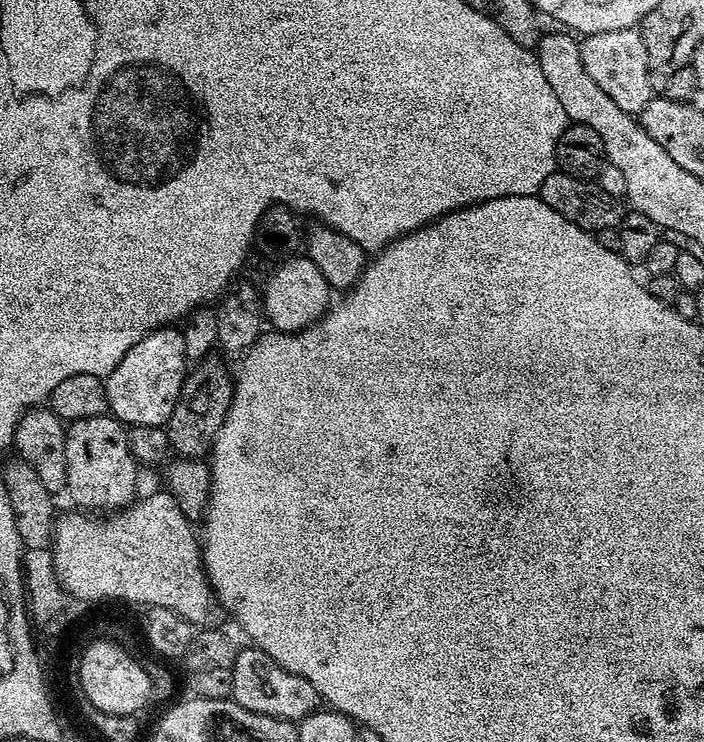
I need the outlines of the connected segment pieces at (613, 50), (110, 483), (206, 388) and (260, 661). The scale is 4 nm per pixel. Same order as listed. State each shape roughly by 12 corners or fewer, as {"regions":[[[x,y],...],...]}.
{"regions":[[[635,27],[585,35],[586,74],[639,114],[654,93]],[[105,414],[66,431],[66,492],[84,510],[138,496],[125,425]],[[205,358],[185,375],[166,425],[171,451],[212,451],[234,387]],[[255,646],[234,662],[231,699],[299,722],[321,707],[306,678]]]}

